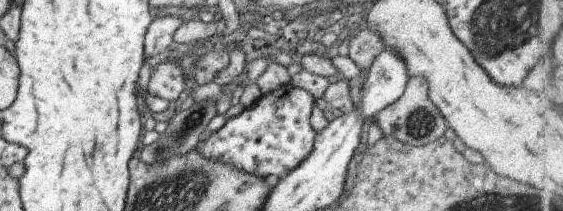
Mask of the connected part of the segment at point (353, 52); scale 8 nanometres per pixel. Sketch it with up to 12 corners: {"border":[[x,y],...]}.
{"border":[[363,25],[349,38],[348,56],[368,72],[382,52],[380,36]]}

